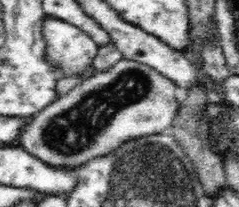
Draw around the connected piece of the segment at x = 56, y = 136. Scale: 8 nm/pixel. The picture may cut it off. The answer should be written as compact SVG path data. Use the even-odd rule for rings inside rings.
M122 59L114 63L110 69L94 71L91 76L88 76L85 80L75 87L73 87L68 93L61 95L56 98L51 104L48 104L41 112L34 114L32 119L27 123L27 126L23 129L22 133L19 134L17 144L30 152L34 157L41 159L44 163L51 165L52 167L65 167L66 169L75 169L86 163L94 157L102 157L102 155L108 155L116 151L123 143L131 139L138 139L140 137L146 137L149 135L158 135L165 133L170 130L171 123L173 122L174 116L179 112L178 103L176 102L176 91L177 85L167 77L164 77L159 71L152 69L149 65L134 60Z

